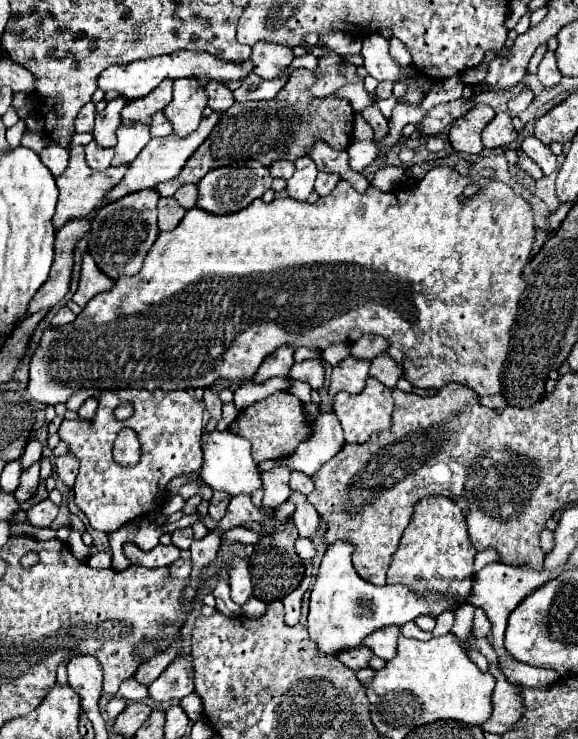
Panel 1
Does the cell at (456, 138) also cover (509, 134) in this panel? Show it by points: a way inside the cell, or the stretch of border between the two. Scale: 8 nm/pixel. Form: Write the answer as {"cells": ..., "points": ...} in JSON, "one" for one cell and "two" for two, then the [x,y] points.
{"cells":"two","points":[[483,147],[483,128],[485,128],[485,126],[495,117],[496,112]]}

